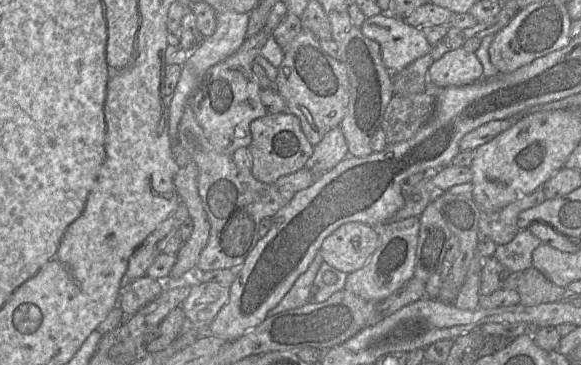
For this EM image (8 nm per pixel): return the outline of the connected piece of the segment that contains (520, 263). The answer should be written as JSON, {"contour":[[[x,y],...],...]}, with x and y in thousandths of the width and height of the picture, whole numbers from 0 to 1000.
{"contour":[[[907,625],[897,627],[881,660],[857,671],[852,704],[878,748],[916,732],[916,693],[933,666]]]}

